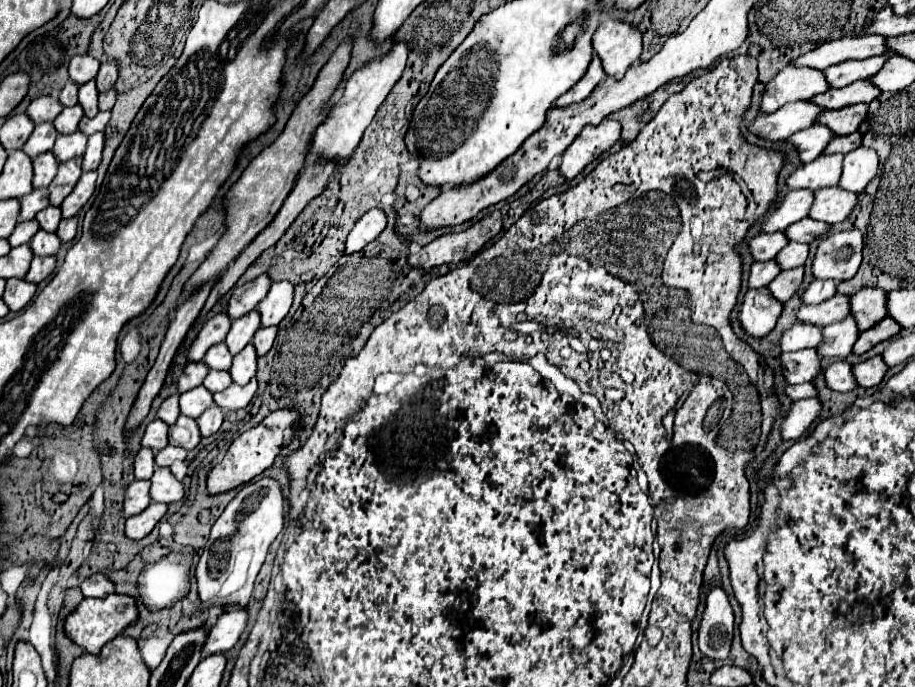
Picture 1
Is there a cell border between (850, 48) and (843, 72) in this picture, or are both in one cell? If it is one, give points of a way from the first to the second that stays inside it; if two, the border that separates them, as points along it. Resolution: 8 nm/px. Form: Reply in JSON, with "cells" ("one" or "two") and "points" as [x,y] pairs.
{"cells":"two","points":[[822,70],[834,65],[838,65],[838,63],[843,63],[844,61],[869,59],[870,57],[875,57],[878,55],[887,57]]}

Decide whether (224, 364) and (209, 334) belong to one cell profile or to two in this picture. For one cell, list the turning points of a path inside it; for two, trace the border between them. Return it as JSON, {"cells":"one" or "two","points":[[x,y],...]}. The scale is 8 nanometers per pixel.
{"cells":"two","points":[[202,362],[203,356],[206,354],[206,351],[208,351],[208,349],[212,345],[217,345],[218,343],[224,342]]}

